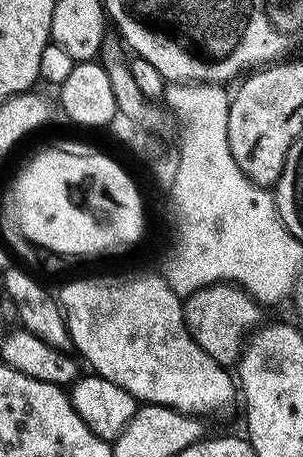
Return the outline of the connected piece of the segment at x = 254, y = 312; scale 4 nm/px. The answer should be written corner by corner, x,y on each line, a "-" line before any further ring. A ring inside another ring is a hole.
209,284
185,297
182,313
186,325
197,343
208,358
223,366
234,366
238,363
242,349
246,347
251,332
263,323
263,305
259,304
245,288
238,284

